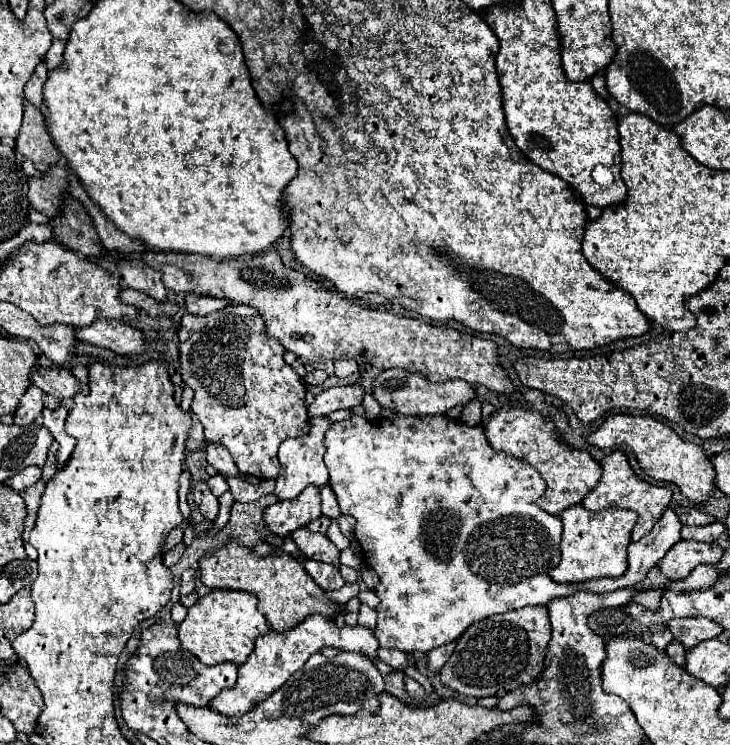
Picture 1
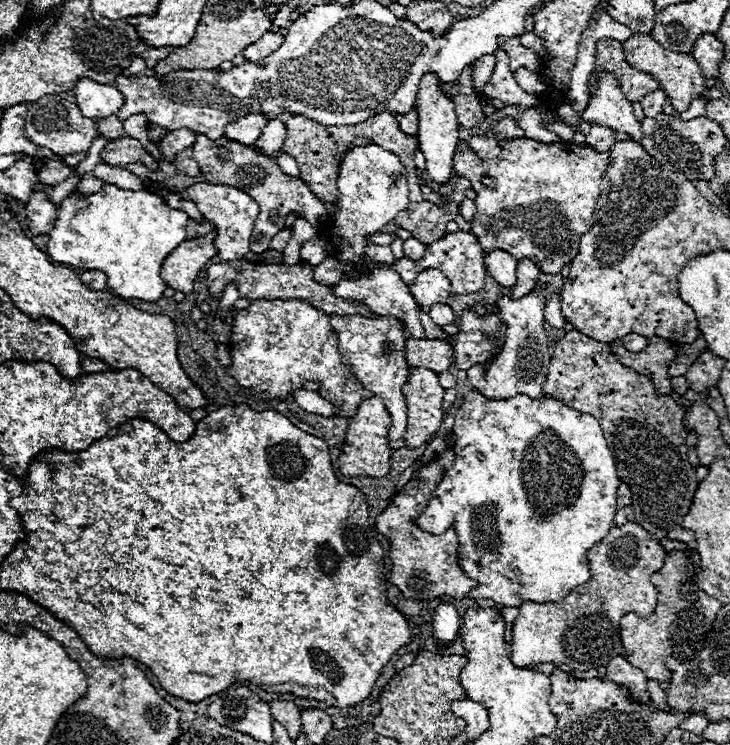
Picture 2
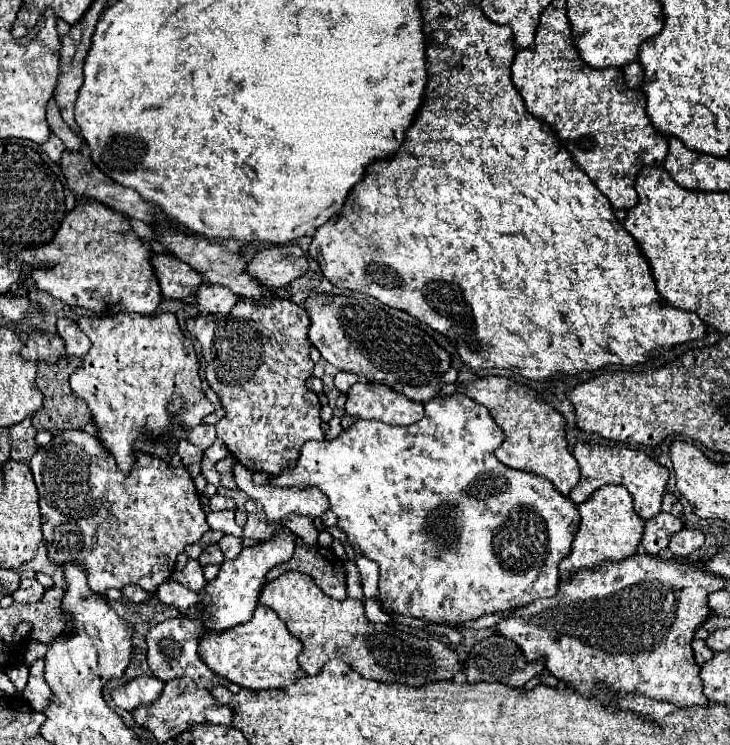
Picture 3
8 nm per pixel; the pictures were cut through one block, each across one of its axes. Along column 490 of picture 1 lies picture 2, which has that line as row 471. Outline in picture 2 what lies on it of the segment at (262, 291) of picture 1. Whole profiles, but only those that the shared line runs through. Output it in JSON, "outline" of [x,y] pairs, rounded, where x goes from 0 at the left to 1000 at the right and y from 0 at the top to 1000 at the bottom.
{"outline":[[[510,532],[504,537],[496,537],[490,545],[490,553],[485,561],[479,561],[471,604],[466,612],[466,634],[471,639],[510,639],[523,642],[534,634],[534,596],[532,596],[532,574],[537,572],[537,561],[523,542],[523,534]]]}

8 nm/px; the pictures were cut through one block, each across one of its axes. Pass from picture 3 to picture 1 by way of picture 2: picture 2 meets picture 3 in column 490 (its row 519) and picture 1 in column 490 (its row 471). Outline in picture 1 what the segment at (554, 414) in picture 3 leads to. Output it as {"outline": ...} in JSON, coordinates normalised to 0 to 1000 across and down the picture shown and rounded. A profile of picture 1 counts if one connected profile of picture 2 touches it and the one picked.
{"outline":[[[685,548],[668,564],[660,566],[666,588],[677,604],[693,607],[710,617],[729,623],[748,647],[748,660],[737,668],[737,679],[745,687],[764,693],[770,685],[786,677],[797,677],[803,663],[816,652],[822,642],[822,623],[811,617],[803,604],[784,604],[762,585],[759,569],[742,561],[737,553],[712,548]]]}

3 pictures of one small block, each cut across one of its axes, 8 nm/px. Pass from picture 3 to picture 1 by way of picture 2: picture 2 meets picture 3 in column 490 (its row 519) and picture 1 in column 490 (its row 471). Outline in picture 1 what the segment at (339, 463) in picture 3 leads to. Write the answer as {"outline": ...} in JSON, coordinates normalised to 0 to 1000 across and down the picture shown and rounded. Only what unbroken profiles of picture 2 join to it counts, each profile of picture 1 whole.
{"outline":[[[482,558],[477,564],[463,566],[458,574],[452,574],[447,580],[447,612],[444,620],[452,631],[452,652],[463,668],[466,685],[468,690],[479,690],[488,695],[488,725],[496,733],[501,757],[521,773],[521,781],[515,787],[515,800],[521,803],[521,813],[518,813],[518,832],[515,832],[515,856],[521,862],[523,870],[542,870],[551,872],[556,878],[564,875],[589,875],[592,870],[608,867],[622,862],[647,835],[668,830],[674,824],[688,824],[688,821],[699,821],[699,819],[710,819],[718,813],[734,813],[734,811],[748,811],[751,805],[762,803],[762,800],[781,800],[789,792],[811,792],[819,797],[827,795],[838,795],[847,789],[858,789],[866,787],[871,781],[879,781],[885,768],[904,752],[910,749],[910,744],[926,730],[932,728],[932,709],[934,701],[929,695],[929,690],[923,687],[923,682],[912,682],[912,687],[907,690],[907,695],[901,698],[901,703],[874,728],[866,728],[860,733],[860,765],[852,776],[819,776],[816,779],[805,779],[797,787],[781,787],[781,783],[759,781],[753,776],[751,768],[732,768],[732,760],[742,760],[742,741],[764,741],[764,730],[767,730],[767,714],[770,714],[770,701],[764,693],[756,693],[751,687],[745,687],[742,682],[737,682],[734,671],[745,663],[745,644],[742,639],[734,634],[732,626],[726,626],[723,620],[715,620],[704,612],[696,612],[690,607],[679,607],[671,601],[660,572],[641,572],[633,564],[614,564],[611,558],[542,558],[537,564],[501,564],[499,558]]]}

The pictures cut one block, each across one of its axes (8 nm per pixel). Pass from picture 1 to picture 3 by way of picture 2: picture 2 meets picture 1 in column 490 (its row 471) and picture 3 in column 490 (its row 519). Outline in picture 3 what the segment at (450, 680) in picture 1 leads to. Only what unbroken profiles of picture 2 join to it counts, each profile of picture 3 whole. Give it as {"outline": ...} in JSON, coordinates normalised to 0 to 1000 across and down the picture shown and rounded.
{"outline":[[[674,851],[649,864],[649,870],[636,886],[636,902],[641,915],[688,915],[699,923],[715,923],[726,910],[737,907],[742,899],[745,899],[745,883],[723,889],[718,883],[715,870],[707,862],[699,862],[699,856],[685,851]]]}

